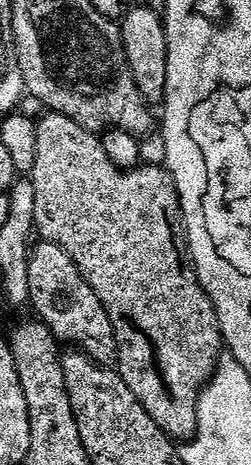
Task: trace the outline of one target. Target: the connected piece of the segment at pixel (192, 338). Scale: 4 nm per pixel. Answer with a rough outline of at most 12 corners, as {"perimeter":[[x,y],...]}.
{"perimeter":[[36,120],[35,231],[174,441],[223,354],[164,166]]}

